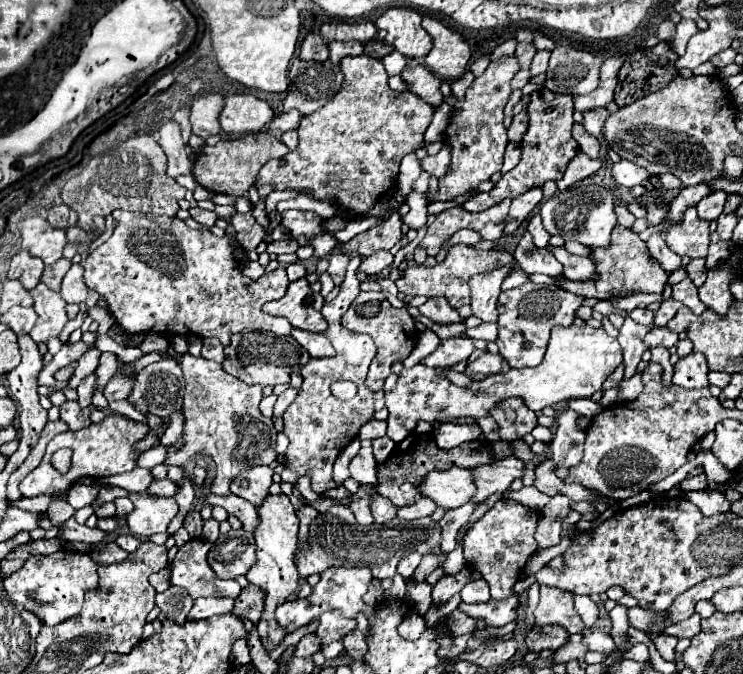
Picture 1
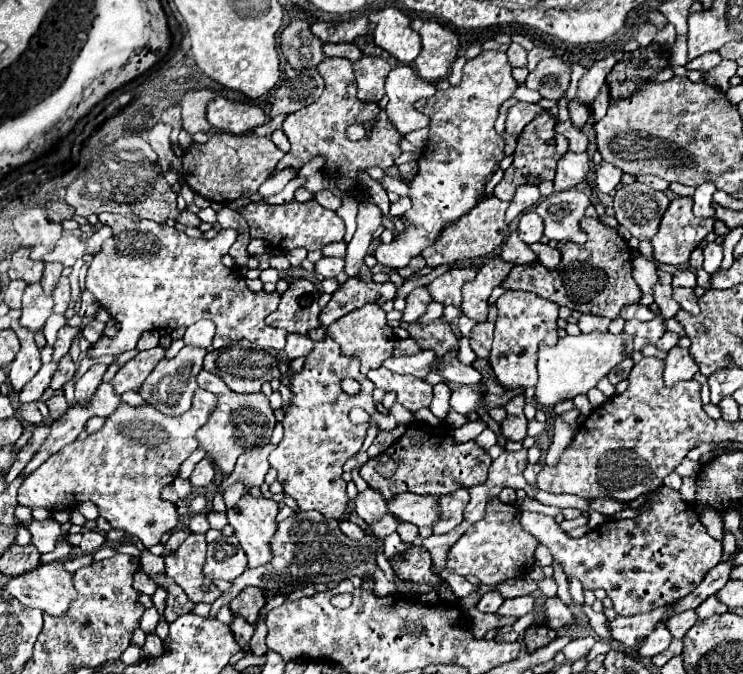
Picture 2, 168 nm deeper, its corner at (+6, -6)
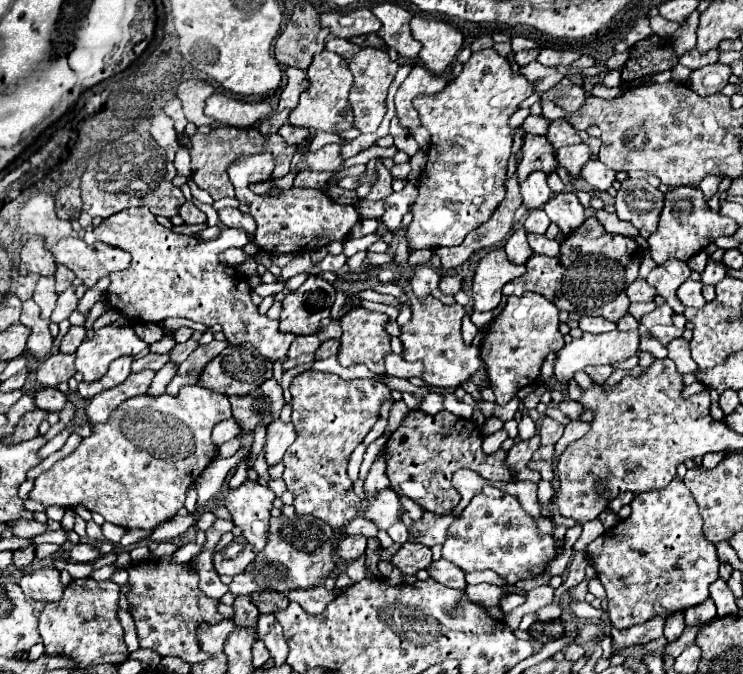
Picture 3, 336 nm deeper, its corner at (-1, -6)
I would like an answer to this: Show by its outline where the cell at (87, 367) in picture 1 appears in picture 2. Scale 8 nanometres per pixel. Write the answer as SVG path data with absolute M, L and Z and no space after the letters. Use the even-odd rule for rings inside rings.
M157 330L145 332L139 339L136 349L139 351L154 348L159 345L161 335Z

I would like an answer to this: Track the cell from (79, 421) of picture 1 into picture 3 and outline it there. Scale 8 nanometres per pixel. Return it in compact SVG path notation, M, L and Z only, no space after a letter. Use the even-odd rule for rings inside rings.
M42 388L36 392L36 406L38 408L58 412L64 408L64 404L66 404L66 396L56 388Z

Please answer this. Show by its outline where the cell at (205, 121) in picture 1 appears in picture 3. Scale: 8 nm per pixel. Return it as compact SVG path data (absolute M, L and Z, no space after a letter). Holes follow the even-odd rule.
M184 80L178 90L176 90L180 102L182 102L182 110L186 114L186 120L196 124L196 126L202 126L202 124L214 124L212 118L208 118L204 114L204 102L210 94L214 94L214 88L204 82L204 80Z

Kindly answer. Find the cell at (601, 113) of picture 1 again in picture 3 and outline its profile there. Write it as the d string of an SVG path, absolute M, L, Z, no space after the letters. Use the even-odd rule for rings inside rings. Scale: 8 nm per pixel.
M562 78L560 84L556 84L556 88L550 88L548 92L542 94L542 100L552 100L566 112L576 112L582 106L584 98L586 98L584 88L568 78Z

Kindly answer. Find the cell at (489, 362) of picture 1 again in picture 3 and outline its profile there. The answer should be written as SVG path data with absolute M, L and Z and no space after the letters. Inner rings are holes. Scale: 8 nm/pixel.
M400 278L396 282L402 292L408 296L408 302L412 306L412 318L400 328L400 340L402 340L402 358L416 362L420 360L424 364L424 372L422 372L422 380L426 386L436 386L436 388L444 388L444 390L454 390L458 388L462 382L466 382L480 366L480 350L476 346L468 346L464 344L462 336L460 336L460 322L462 316L466 314L466 310L460 304L444 304L434 296L426 296L426 300L416 300L416 296L412 296L412 286L408 278Z

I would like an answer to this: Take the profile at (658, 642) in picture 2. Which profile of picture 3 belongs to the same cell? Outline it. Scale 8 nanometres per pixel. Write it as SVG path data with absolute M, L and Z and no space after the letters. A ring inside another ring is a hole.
M676 612L676 614L668 616L666 626L664 626L664 636L666 636L666 640L668 640L668 642L674 642L674 640L684 632L684 628L686 628L686 624L684 624L682 612Z

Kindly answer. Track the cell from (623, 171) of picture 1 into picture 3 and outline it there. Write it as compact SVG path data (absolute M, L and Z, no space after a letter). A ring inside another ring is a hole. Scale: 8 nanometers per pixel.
M588 160L588 164L584 164L584 168L580 170L580 176L594 186L596 190L608 190L616 178L616 172L606 168L600 160Z

